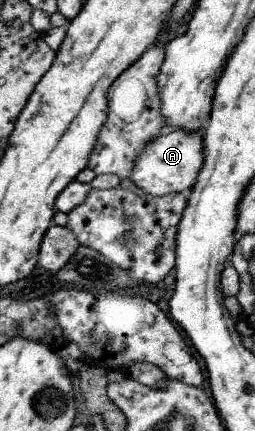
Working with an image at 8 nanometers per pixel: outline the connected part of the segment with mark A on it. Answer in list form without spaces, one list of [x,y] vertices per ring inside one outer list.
[[[202,128],[193,133],[186,129],[173,129],[160,134],[137,157],[130,182],[141,193],[153,197],[184,194],[187,198],[203,165],[203,134]]]

